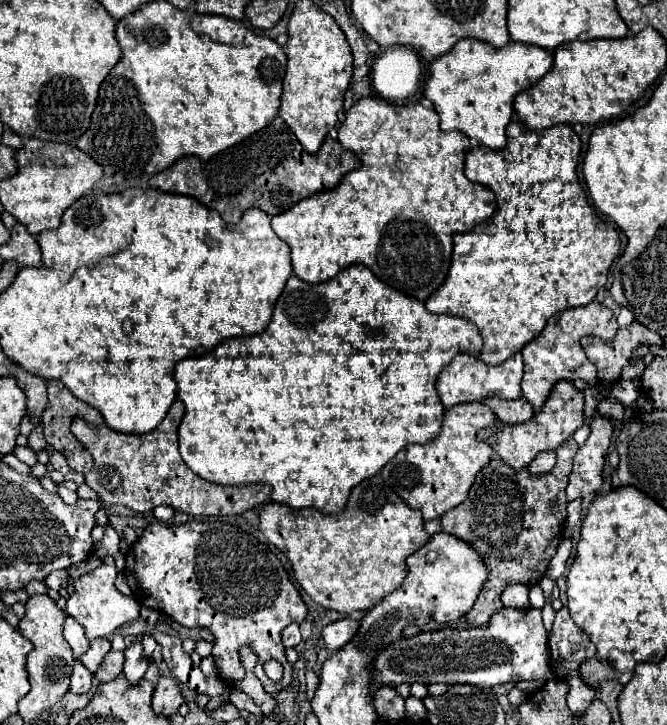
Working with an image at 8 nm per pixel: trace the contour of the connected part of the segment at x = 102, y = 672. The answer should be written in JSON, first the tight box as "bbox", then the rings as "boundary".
{"bbox":[94,650,124,682],"boundary":[[[110,650],[106,656],[104,656],[104,662],[100,664],[98,672],[94,674],[100,682],[110,682],[114,680],[120,672],[122,672],[122,666],[124,666],[124,652],[116,652],[116,650]]]}

